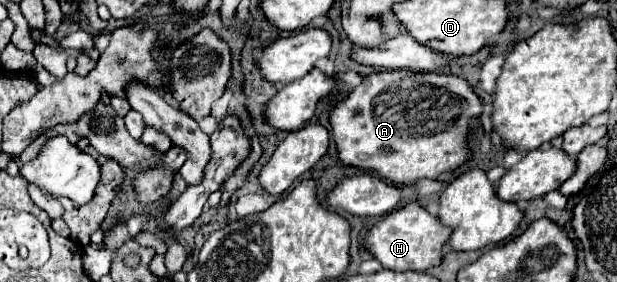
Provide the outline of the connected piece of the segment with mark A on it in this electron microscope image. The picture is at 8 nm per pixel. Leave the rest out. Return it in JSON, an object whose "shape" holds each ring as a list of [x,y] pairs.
{"shape":[[[399,69],[363,77],[361,85],[349,91],[349,95],[329,111],[329,123],[341,165],[375,171],[377,177],[395,185],[413,185],[417,179],[437,179],[467,161],[467,127],[473,129],[479,125],[479,115],[481,99],[465,79],[443,73],[415,73]]]}

